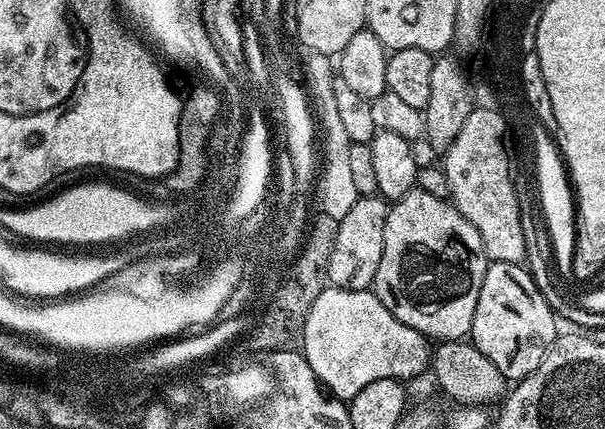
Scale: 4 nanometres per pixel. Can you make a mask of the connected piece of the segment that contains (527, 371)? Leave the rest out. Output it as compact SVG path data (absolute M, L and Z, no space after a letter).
M491 262L488 265L485 280L481 284L481 296L477 296L477 312L473 312L469 338L485 357L497 364L497 372L504 374L508 380L528 378L555 345L555 322L557 323L556 313L539 291L538 284L526 265L517 262Z

